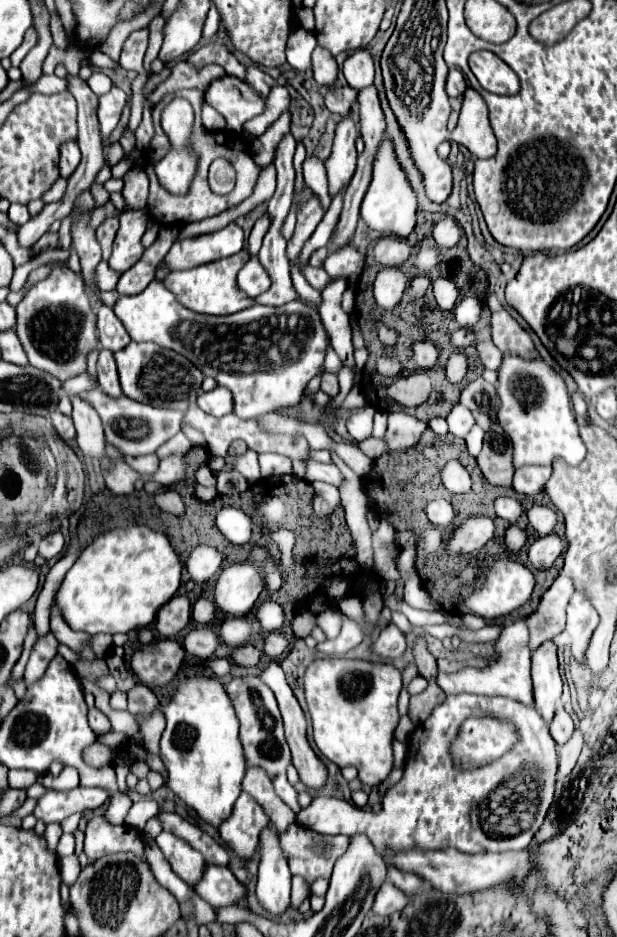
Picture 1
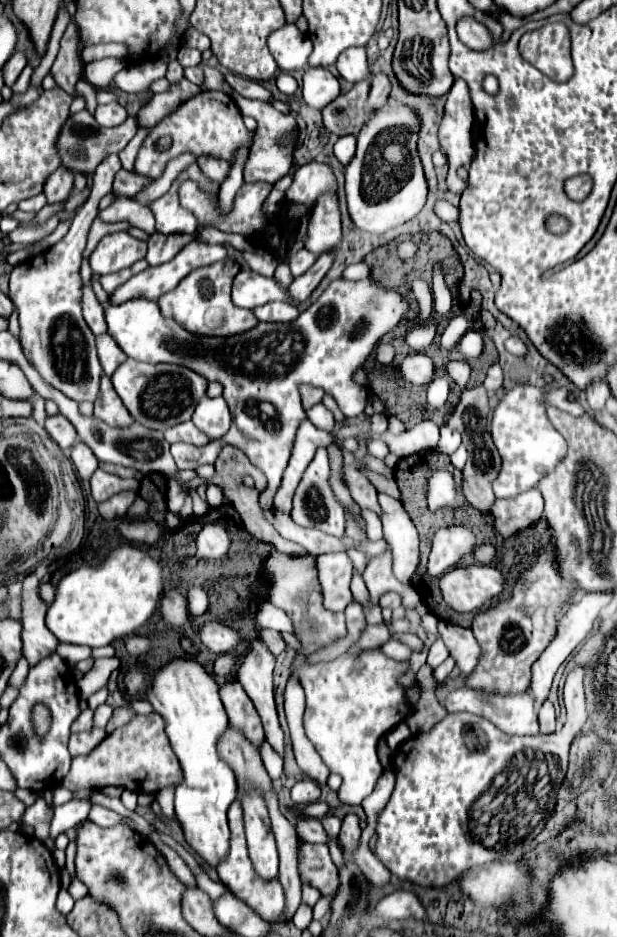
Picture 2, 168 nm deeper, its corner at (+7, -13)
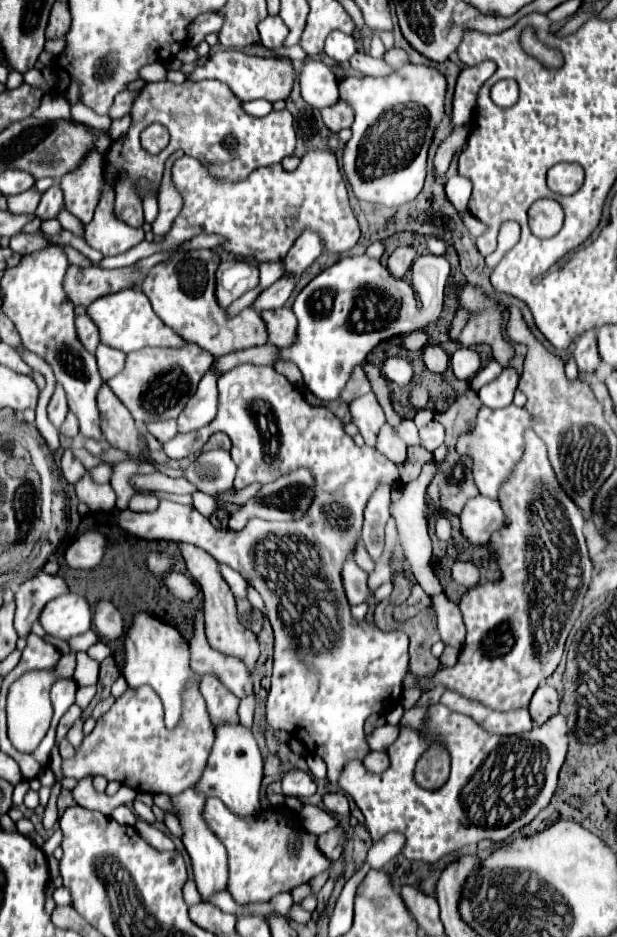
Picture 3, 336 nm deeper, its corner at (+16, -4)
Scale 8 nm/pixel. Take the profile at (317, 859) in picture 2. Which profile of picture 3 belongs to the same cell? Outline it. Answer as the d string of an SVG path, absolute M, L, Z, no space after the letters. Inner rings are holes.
M334 828L326 834L320 834L318 836L318 850L332 862L336 862L342 854L342 848L344 848L344 834L342 830Z

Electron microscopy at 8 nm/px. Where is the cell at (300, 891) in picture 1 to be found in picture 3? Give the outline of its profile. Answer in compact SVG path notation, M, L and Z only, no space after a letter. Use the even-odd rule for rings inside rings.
M208 798L204 808L204 818L208 820L208 826L216 836L220 836L222 844L228 850L228 892L232 894L234 902L246 906L246 904L258 904L258 902L270 902L272 896L280 892L290 892L292 888L312 880L320 872L324 872L330 862L324 858L316 848L316 836L304 832L298 824L298 820L290 818L290 812L286 808L272 808L266 812L266 818L260 816L260 820L240 820L236 814L232 814L222 800ZM300 834L300 850L296 858L290 858L288 854L288 840L292 836Z

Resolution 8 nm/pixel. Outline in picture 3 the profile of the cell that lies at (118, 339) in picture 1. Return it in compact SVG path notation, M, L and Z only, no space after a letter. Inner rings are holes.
M100 342L98 348L96 348L96 358L98 358L100 376L102 376L104 380L108 380L108 378L116 376L116 372L120 372L120 368L124 368L124 358L126 358L126 354Z

